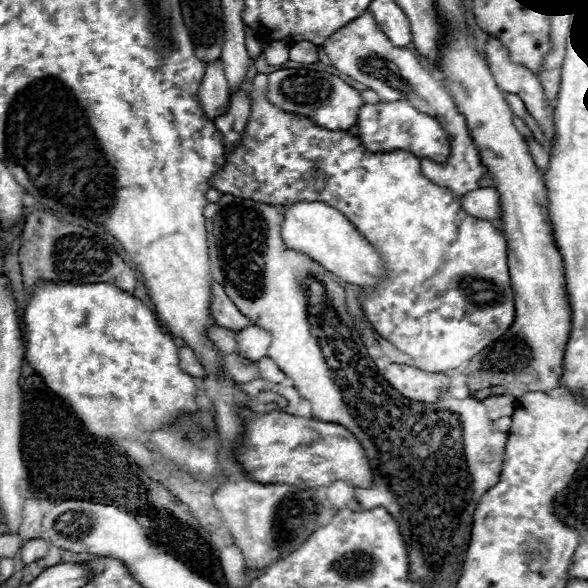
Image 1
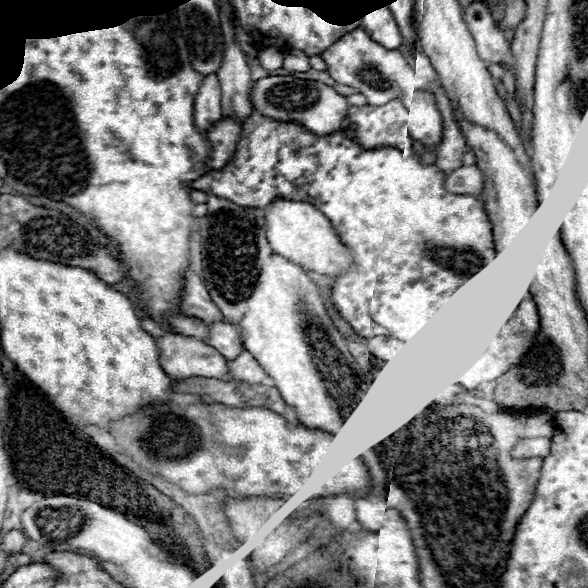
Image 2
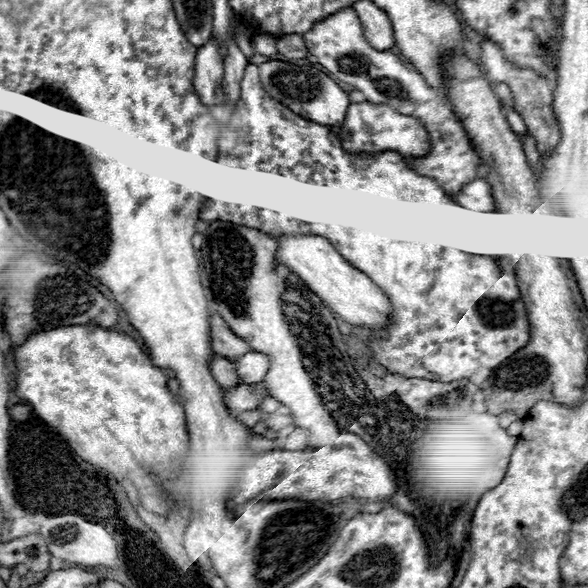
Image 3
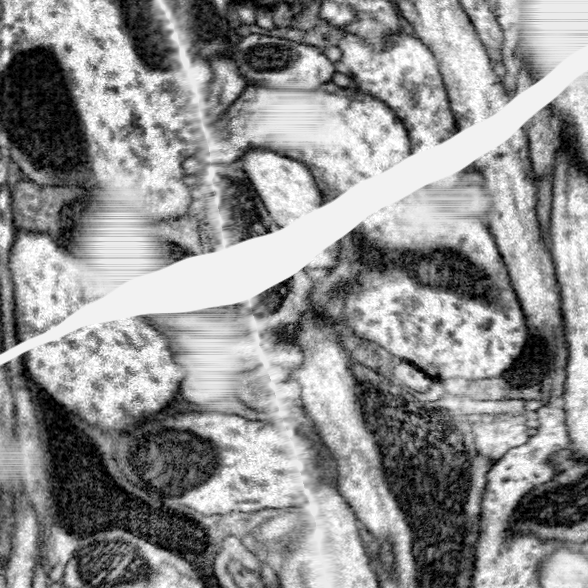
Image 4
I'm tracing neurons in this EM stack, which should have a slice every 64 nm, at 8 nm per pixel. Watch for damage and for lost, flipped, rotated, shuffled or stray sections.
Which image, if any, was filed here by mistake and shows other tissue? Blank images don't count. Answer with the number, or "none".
none

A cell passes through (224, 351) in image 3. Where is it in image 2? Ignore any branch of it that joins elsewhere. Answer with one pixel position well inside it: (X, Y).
(195, 302)

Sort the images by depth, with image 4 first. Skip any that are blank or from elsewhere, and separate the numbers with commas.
4, 2, 1, 3

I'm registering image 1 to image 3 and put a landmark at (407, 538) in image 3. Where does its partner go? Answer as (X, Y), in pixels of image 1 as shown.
(394, 538)

